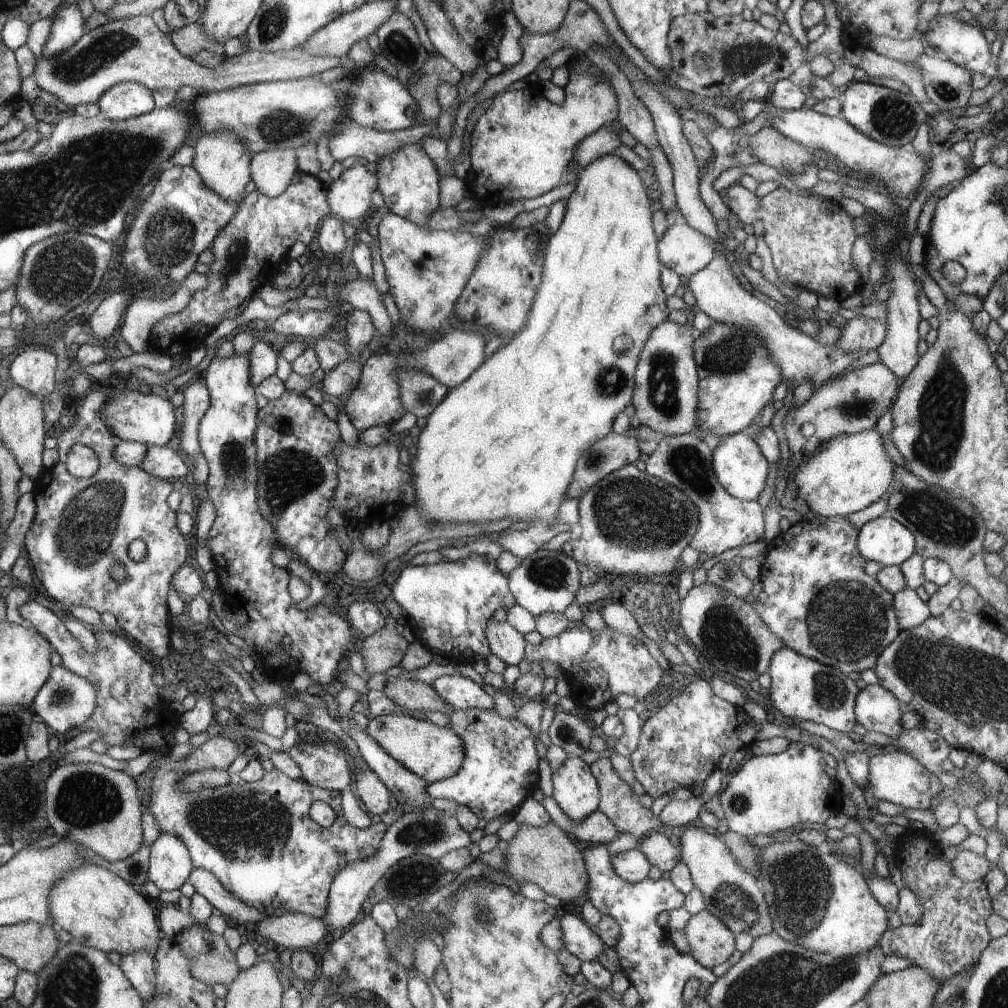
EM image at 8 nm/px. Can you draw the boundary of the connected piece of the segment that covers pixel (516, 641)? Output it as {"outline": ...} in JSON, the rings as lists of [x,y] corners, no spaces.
{"outline":[[[492,617],[492,622],[488,622],[487,637],[491,653],[500,658],[506,666],[518,666],[526,657],[527,642],[524,635],[507,621],[498,622]]]}

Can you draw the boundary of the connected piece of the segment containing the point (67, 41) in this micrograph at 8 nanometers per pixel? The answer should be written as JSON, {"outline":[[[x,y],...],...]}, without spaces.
{"outline":[[[68,1],[56,17],[42,52],[42,58],[54,58],[72,48],[85,34],[82,13],[75,2]]]}

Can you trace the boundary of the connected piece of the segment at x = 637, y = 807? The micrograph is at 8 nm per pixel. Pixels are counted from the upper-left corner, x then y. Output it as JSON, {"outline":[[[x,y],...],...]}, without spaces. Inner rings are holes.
{"outline":[[[598,758],[592,761],[592,774],[598,779],[600,785],[600,812],[606,814],[608,818],[618,828],[620,833],[632,834],[632,836],[642,838],[647,832],[661,824],[660,816],[654,815],[651,809],[642,806],[639,796],[632,791],[631,787],[614,772],[612,762],[609,758]]]}

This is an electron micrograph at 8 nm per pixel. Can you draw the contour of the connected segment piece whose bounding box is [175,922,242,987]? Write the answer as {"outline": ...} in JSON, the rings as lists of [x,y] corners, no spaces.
{"outline":[[[195,922],[190,928],[184,928],[182,932],[176,934],[175,942],[187,956],[188,962],[192,966],[192,975],[196,979],[208,983],[208,986],[223,984],[229,987],[242,972],[237,963],[235,953],[226,945],[226,940],[224,940],[222,935],[210,932],[204,925],[199,925]]]}

